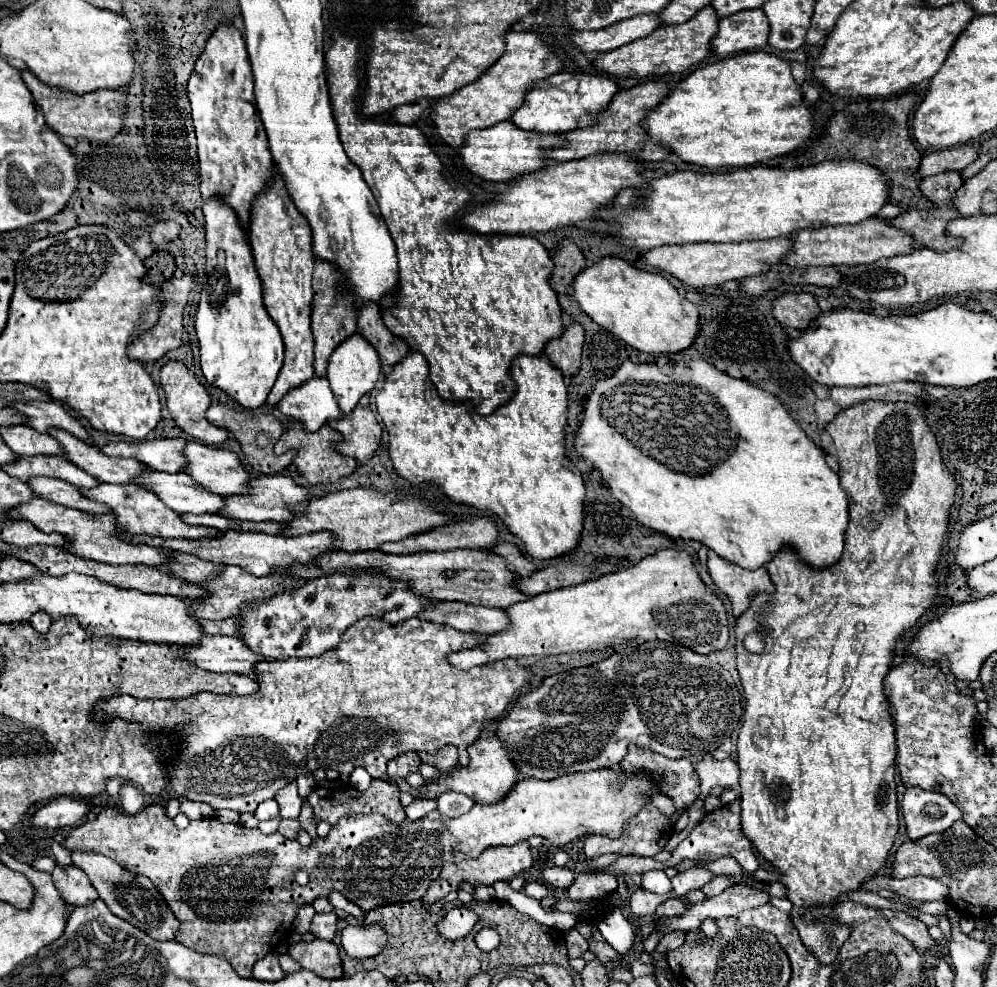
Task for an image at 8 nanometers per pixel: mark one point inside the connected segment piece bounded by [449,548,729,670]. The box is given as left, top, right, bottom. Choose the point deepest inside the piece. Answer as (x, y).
(662, 597)

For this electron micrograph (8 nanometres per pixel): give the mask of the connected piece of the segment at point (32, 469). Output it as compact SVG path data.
M21 456L17 462L1 466L1 470L19 480L49 476L49 478L67 480L69 484L75 484L79 488L95 488L101 484L95 476L77 468L73 462L69 462L63 456Z

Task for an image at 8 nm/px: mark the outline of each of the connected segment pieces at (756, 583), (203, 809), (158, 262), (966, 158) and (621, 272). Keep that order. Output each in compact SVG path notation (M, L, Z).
M709 552L709 574L717 588L721 588L731 604L733 604L733 614L739 616L743 610L747 610L749 602L759 594L759 592L773 592L773 582L767 574L765 568L757 570L745 570L715 552Z
M179 798L181 800L181 812L183 814L187 814L191 820L195 820L195 818L207 818L207 816L213 816L215 814L215 810L207 804L199 804L199 802L189 802L189 800L185 800L185 798Z
M163 250L153 252L153 254L145 260L145 268L147 268L145 282L153 284L153 286L157 286L157 288L159 288L163 282L167 282L169 278L173 278L173 272L177 270L173 254L163 252Z
M973 144L955 146L947 150L933 150L923 156L919 166L919 176L933 176L947 170L963 170L967 164L977 160L977 148Z
M605 256L581 270L573 280L573 296L591 320L641 352L681 352L695 340L699 330L695 304L679 296L661 272L639 270L619 256Z

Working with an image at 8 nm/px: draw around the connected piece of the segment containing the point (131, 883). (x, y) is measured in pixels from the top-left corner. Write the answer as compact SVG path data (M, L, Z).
M73 852L71 858L73 858L73 864L77 864L81 870L85 870L91 884L99 892L99 898L109 906L109 910L115 916L141 928L155 940L173 940L177 936L179 922L175 920L175 914L169 910L167 902L163 900L163 896L157 892L157 888L151 884L149 878L131 874L129 870L125 870L123 866L119 866L117 862L113 862L101 854Z

